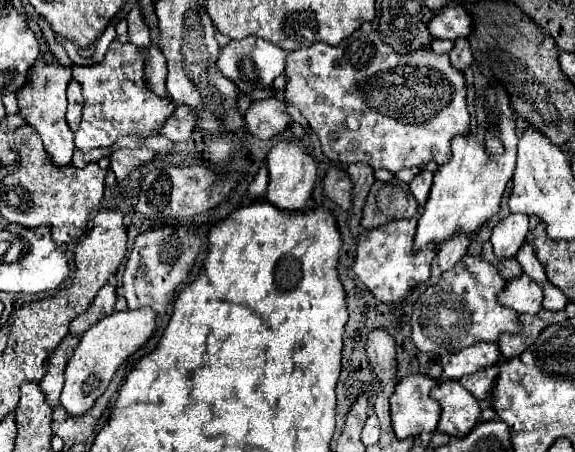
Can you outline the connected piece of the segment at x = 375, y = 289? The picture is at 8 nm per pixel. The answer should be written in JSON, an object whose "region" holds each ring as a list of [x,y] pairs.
{"region":[[[413,216],[411,220],[393,220],[383,228],[365,230],[359,238],[353,272],[381,302],[391,302],[391,304],[401,302],[401,298],[405,298],[411,292],[411,288],[425,282],[431,274],[429,264],[435,258],[435,248],[425,248],[423,252],[413,250],[417,220],[419,216]]]}

